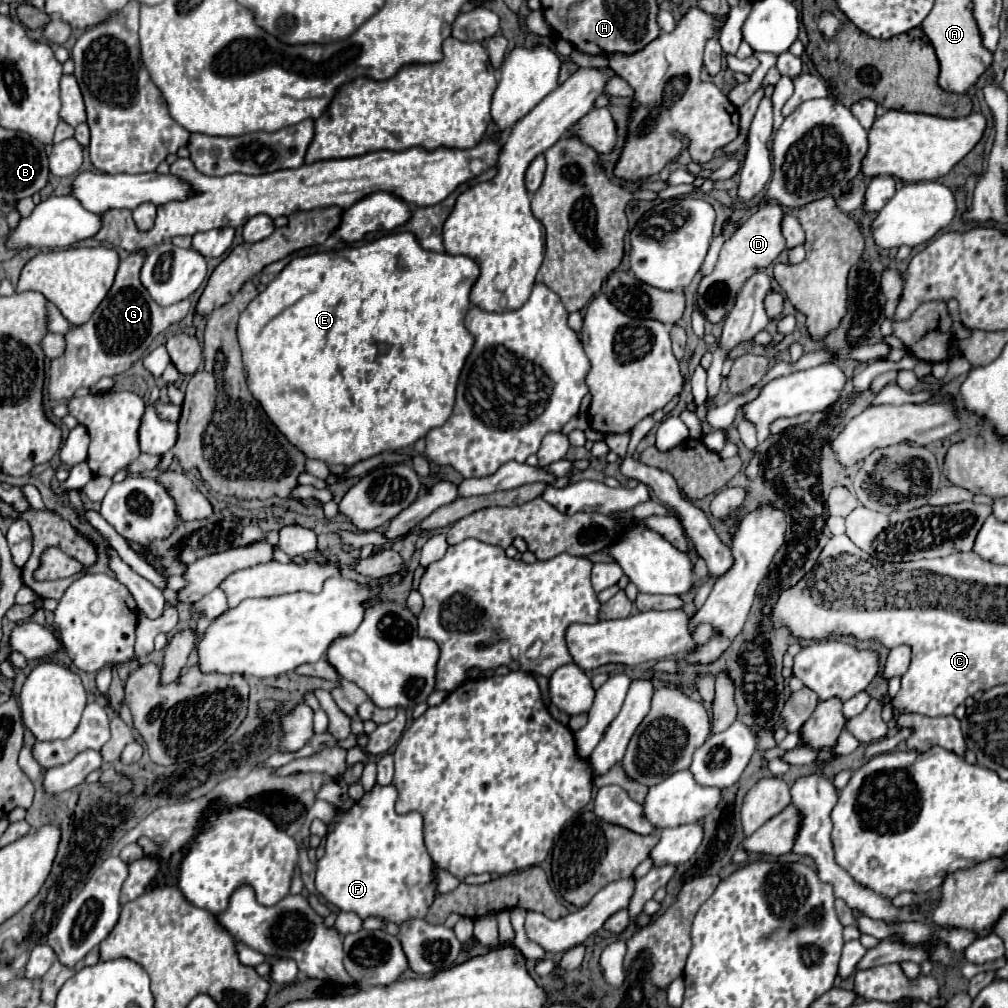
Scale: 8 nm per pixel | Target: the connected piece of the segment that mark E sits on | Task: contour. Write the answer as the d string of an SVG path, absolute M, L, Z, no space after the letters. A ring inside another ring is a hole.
M406 231L386 235L378 241L364 243L360 247L344 247L340 251L294 257L240 315L238 341L242 349L242 361L246 367L248 389L254 395L254 399L262 405L270 421L278 427L278 431L292 445L296 445L308 459L320 459L328 465L352 467L382 451L396 451L408 447L416 439L424 437L430 429L442 427L452 413L456 383L464 367L464 361L474 345L474 337L464 327L464 317L470 307L470 291L478 277L480 269L470 257L426 251L420 247L420 241Z

